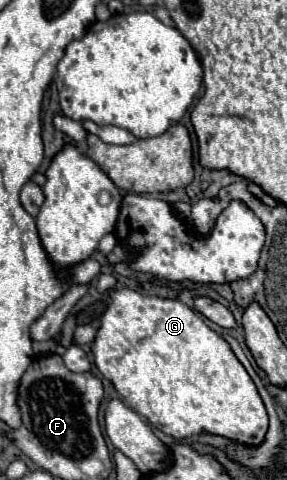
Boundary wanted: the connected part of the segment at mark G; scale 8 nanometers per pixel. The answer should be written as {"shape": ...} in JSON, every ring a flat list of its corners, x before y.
{"shape":[[129,288,115,290,111,294,111,304,99,320,93,354,99,372,111,380,119,396,163,434,183,440,207,432,241,442,245,446,263,444,269,418,251,376,233,354,227,340,211,330,201,316,181,300,143,296]]}

